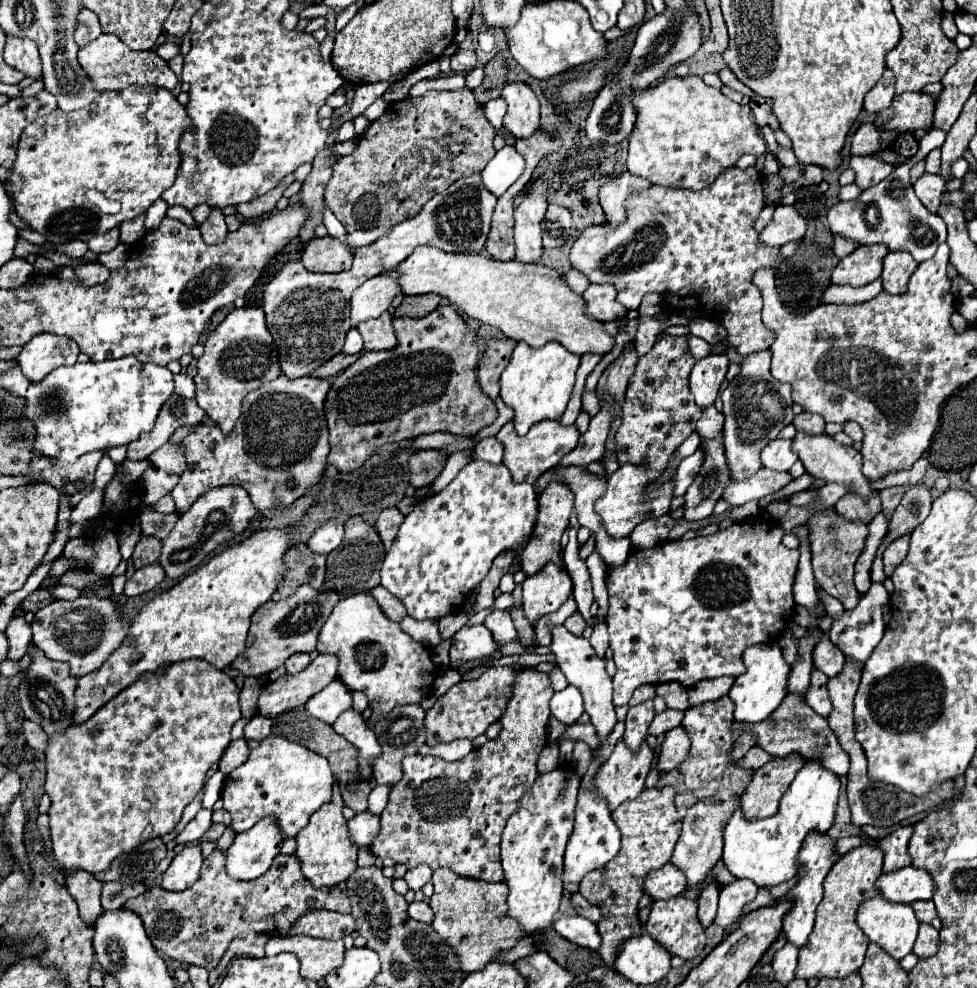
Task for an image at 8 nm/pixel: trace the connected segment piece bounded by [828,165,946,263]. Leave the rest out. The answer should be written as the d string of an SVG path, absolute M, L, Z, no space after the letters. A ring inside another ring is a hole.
M898 165L884 181L866 189L858 199L836 203L828 211L828 227L836 235L846 235L860 245L882 243L890 251L908 251L918 263L932 257L940 243L946 241L946 223L940 215L928 213L916 197L910 177L910 165Z

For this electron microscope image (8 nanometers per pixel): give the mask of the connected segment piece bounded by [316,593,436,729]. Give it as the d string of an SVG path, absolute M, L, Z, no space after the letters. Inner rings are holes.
M368 593L344 597L334 607L318 635L318 653L334 653L340 661L338 677L350 691L366 693L372 715L368 727L384 719L398 705L418 705L432 689L436 665L430 651L406 635L398 623L390 621Z

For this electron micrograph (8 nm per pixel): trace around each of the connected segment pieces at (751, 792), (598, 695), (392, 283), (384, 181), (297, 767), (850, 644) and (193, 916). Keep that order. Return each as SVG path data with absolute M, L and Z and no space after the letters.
M794 753L786 757L772 757L764 767L756 769L750 785L742 795L742 815L748 821L772 817L778 811L782 795L802 767L802 761L804 759Z
M558 627L552 631L552 653L556 655L556 665L560 671L566 675L568 683L580 689L582 699L584 699L584 709L590 715L592 725L596 727L596 733L600 737L600 743L606 739L606 735L614 729L616 725L616 715L614 715L614 703L612 703L612 679L606 673L604 661L594 653L590 643L582 637L574 637L570 631L564 627Z
M396 273L394 275L376 275L368 279L364 285L360 285L352 299L350 299L350 319L352 327L358 323L378 317L382 311L386 311L392 303L392 299L400 293Z
M470 89L426 91L422 97L406 97L402 101L388 103L384 115L372 121L370 127L356 139L354 153L340 157L334 163L332 179L326 185L324 203L346 227L348 243L352 247L370 245L378 237L390 233L394 223L418 213L430 197L446 191L456 179L482 171L496 153L492 147L494 137L496 129L484 117L482 105L474 99Z
M268 735L260 745L250 751L250 757L224 779L222 801L224 809L232 815L232 829L236 833L250 829L264 817L274 817L284 839L294 839L300 829L308 825L310 813L330 801L332 771L328 761L280 735Z
M872 583L870 591L861 598L854 611L846 611L840 619L834 619L834 625L828 633L832 643L836 647L840 647L840 651L844 651L844 655L850 655L858 663L864 663L868 659L868 655L872 653L872 649L880 643L880 639L884 635L886 623L883 619L883 608L884 605L888 605L888 593L882 583Z
M216 849L204 859L200 879L186 891L172 893L162 887L152 887L140 897L128 899L122 909L130 909L142 919L150 941L162 955L212 969L234 937L246 931L286 935L290 925L310 909L310 903L316 903L316 909L350 911L350 899L338 887L314 889L306 877L302 877L294 855L276 855L270 869L254 881L234 881L226 877L224 851Z

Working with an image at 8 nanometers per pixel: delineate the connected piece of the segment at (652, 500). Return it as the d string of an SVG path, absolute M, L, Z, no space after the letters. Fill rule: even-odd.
M620 465L612 475L606 477L606 491L604 495L594 503L594 511L600 515L600 519L604 521L606 531L612 537L624 537L630 535L632 529L642 523L648 517L660 517L666 515L670 511L670 489L672 489L672 481L668 479L664 485L660 485L656 491L646 493L648 487L648 477L646 471L642 467L636 465Z

